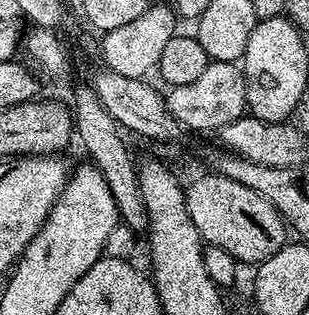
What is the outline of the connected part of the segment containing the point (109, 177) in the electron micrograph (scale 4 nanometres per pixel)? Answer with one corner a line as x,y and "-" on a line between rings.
85,86
73,96
71,111
75,121
75,136
83,147
89,151
88,159
103,174
107,186
111,190
111,198
115,200
117,215
120,223
126,224
128,228
141,230
146,227
148,216
145,213
144,202
140,194
140,182
138,178
138,167
134,164
133,158
125,149
125,144
121,141
123,137
122,129
107,114
107,110
99,102
97,93
92,87

